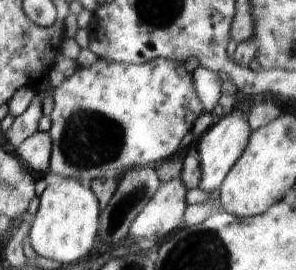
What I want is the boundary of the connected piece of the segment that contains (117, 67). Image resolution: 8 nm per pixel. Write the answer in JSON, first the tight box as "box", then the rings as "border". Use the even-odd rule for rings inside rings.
{"box":[49,58,203,187],"border":[[[98,58],[98,60],[89,67],[76,68],[74,71],[69,73],[69,77],[67,76],[61,86],[56,88],[57,90],[54,94],[54,111],[51,114],[52,128],[49,131],[54,138],[54,151],[52,154],[52,165],[50,170],[63,176],[63,178],[77,179],[89,187],[92,180],[108,178],[112,175],[120,176],[122,173],[134,169],[135,166],[149,166],[149,164],[155,165],[155,162],[159,162],[159,160],[173,157],[175,150],[179,148],[179,144],[181,144],[181,140],[183,140],[183,136],[191,130],[195,118],[203,112],[193,82],[195,82],[193,74],[186,70],[183,61],[169,60],[167,58],[158,58],[137,65]]]}

